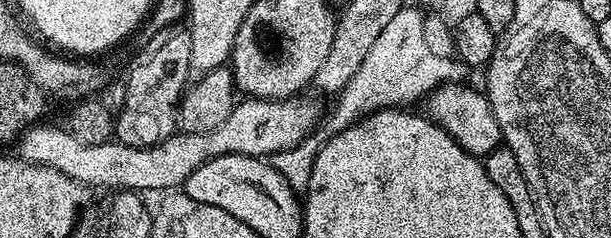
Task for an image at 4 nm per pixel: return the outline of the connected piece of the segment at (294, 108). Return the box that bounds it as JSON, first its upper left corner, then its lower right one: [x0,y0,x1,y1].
[17,97,320,193]

